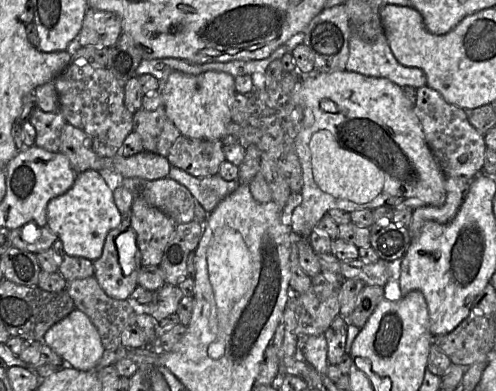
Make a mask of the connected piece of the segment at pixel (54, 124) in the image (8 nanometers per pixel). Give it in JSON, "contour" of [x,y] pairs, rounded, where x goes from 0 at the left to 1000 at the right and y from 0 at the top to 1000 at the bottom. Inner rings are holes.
{"contour":[[[73,274],[58,302],[73,330],[71,371],[101,389],[121,389],[121,345],[135,315],[121,281],[89,286]]]}

